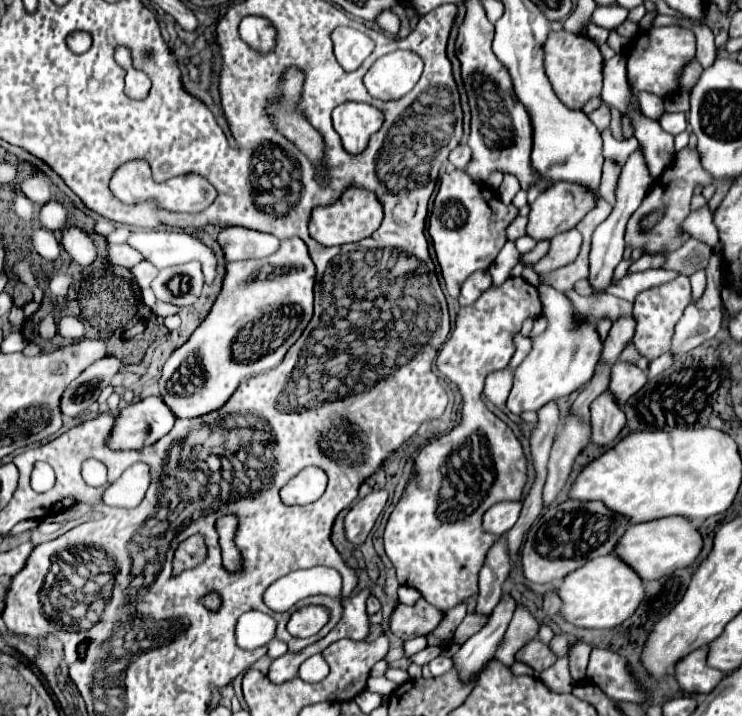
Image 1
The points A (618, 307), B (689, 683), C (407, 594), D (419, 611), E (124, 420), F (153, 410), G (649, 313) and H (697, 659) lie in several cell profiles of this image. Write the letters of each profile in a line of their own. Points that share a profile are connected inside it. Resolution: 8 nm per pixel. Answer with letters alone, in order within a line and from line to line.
A
B H
C
D
E F
G

